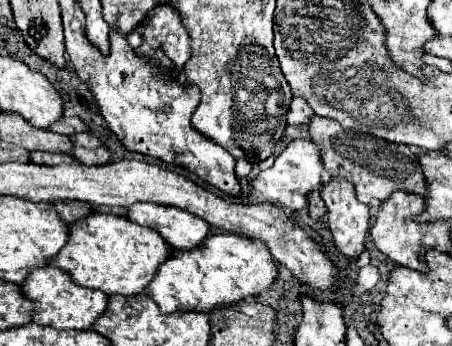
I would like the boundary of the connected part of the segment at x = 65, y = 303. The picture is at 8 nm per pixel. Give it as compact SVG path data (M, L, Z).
M43 267L31 271L31 275L23 281L23 295L37 303L37 311L33 323L49 325L55 329L91 329L95 319L107 311L107 295L103 291L79 287L67 271L59 271L57 267Z

